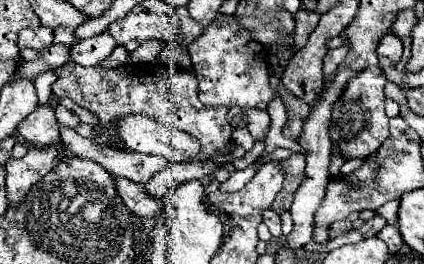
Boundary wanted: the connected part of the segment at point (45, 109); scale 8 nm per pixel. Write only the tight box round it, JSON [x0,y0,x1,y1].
[17,96,65,162]

